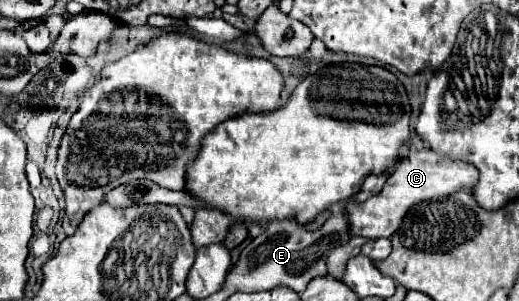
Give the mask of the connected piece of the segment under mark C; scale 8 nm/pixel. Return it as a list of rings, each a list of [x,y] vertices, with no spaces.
[[[430,148],[424,150],[410,150],[408,158],[404,158],[396,170],[388,176],[382,190],[374,196],[370,196],[366,202],[348,200],[344,204],[346,216],[348,216],[348,228],[352,236],[364,236],[370,240],[376,238],[390,238],[394,230],[398,230],[398,224],[402,224],[402,216],[410,210],[410,206],[418,204],[418,200],[428,198],[442,198],[450,192],[470,192],[474,186],[474,180],[478,180],[478,170],[472,164],[442,160],[440,156],[434,156]]]

